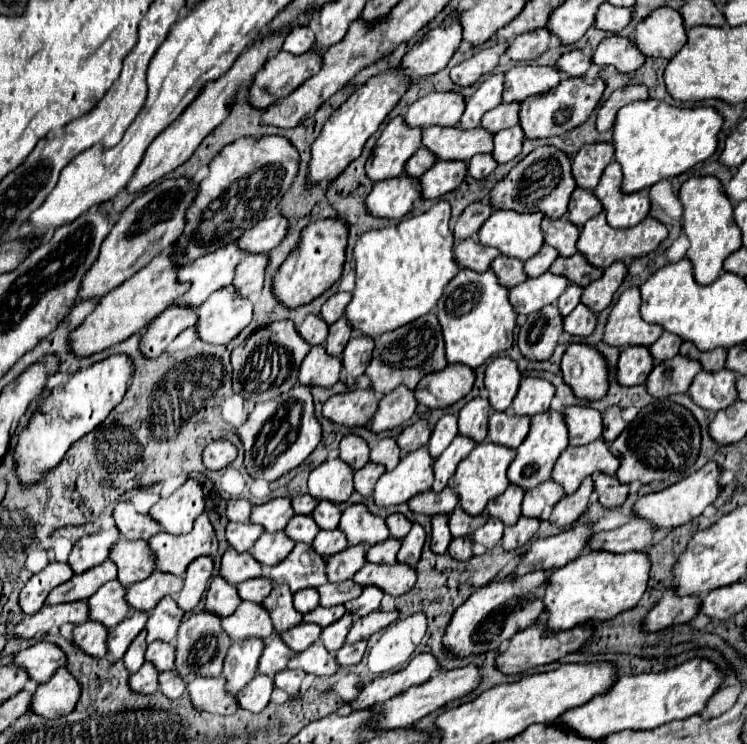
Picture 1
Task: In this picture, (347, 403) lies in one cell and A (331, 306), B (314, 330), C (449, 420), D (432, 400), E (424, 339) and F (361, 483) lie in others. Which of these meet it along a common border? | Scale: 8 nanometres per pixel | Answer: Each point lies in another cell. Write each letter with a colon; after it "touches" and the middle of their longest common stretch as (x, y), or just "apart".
A: apart
B: apart
C: apart
D: apart
E: touches (374, 391)
F: apart

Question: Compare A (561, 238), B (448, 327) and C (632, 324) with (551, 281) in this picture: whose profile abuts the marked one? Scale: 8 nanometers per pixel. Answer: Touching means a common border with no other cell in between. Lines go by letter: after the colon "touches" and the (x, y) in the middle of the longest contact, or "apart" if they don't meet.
A: apart
B: touches (512, 303)
C: apart

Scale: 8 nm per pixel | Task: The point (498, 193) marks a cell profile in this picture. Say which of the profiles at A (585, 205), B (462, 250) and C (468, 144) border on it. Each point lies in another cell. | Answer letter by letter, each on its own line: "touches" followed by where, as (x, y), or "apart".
A: touches (569, 201)
B: apart
C: apart

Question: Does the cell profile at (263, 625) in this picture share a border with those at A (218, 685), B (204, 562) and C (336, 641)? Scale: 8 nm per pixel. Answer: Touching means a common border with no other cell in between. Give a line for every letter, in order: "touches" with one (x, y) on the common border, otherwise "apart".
A: apart
B: apart
C: apart

